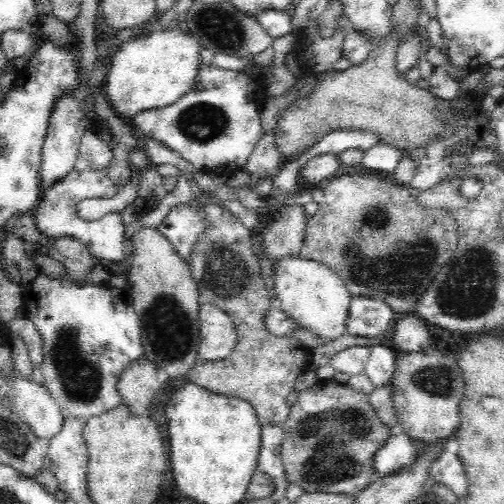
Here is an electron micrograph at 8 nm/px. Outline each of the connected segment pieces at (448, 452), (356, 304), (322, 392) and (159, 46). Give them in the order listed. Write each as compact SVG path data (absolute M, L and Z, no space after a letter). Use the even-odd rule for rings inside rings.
M452 436L444 442L444 452L432 464L430 480L434 484L448 488L454 496L460 498L460 502L464 502L464 496L466 496L468 490L466 490L466 480L464 480L464 474L462 474L462 462L460 462L458 454L460 454L460 444Z
M352 298L346 330L348 334L362 336L366 340L380 338L388 328L394 328L396 316L398 314L384 300Z
M318 380L298 396L298 402L284 424L282 466L288 484L296 484L304 494L334 492L358 494L374 478L374 454L390 438L390 430L370 404L370 398L342 386L336 380Z
M178 26L126 40L114 54L108 70L106 90L112 100L112 108L122 116L134 118L136 112L176 104L200 82L200 72L204 68L202 52L202 42L192 32L184 32Z

